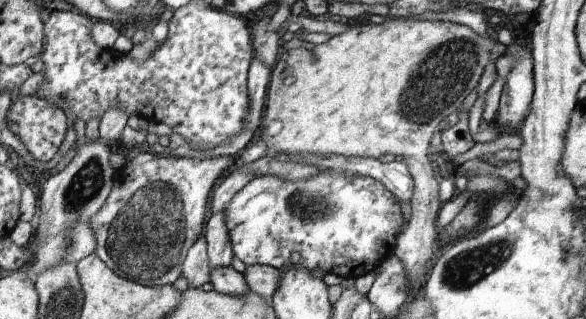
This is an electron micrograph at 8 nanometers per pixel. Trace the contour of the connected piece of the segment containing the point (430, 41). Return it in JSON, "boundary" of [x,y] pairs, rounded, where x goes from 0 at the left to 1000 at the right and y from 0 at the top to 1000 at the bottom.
{"boundary":[[[662,53],[652,75],[626,72],[599,78],[597,91],[582,100],[582,107],[567,113],[558,132],[539,138],[532,157],[520,147],[488,157],[481,169],[476,194],[471,194],[461,223],[461,263],[457,266],[457,292],[454,301],[454,329],[451,332],[451,354],[445,373],[445,395],[442,401],[440,429],[437,439],[445,439],[456,451],[457,489],[469,489],[469,483],[538,483],[538,489],[589,489],[589,495],[650,495],[657,483],[671,483],[671,489],[686,489],[695,505],[695,524],[706,567],[705,611],[701,621],[701,683],[693,699],[691,727],[684,727],[677,743],[677,759],[672,777],[672,803],[681,809],[695,846],[695,884],[698,903],[703,906],[700,937],[705,928],[718,918],[729,859],[732,856],[734,831],[737,831],[742,796],[742,752],[749,734],[749,721],[742,715],[742,693],[747,668],[754,652],[756,636],[749,627],[749,571],[739,552],[741,511],[734,492],[730,467],[735,429],[747,408],[749,386],[773,357],[776,345],[787,339],[787,326],[807,301],[817,263],[817,251],[824,238],[831,201],[834,194],[846,194],[846,188],[863,160],[862,144],[848,138],[843,91],[834,91],[826,113],[814,107],[807,91],[794,75],[773,72],[770,66],[754,63],[706,63],[698,56],[674,56]]]}

